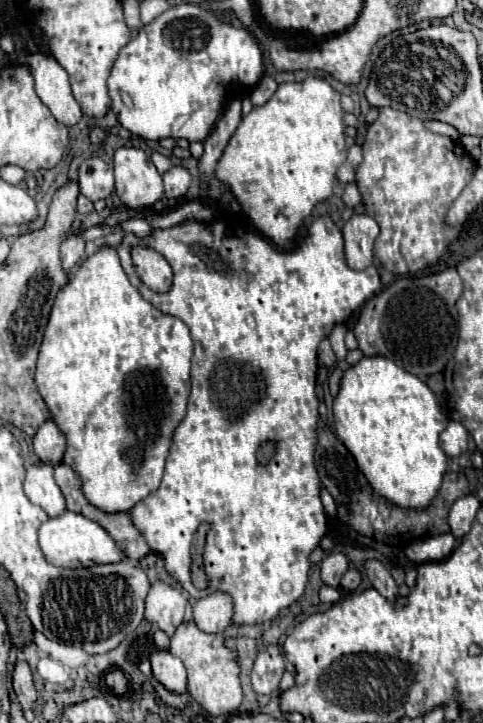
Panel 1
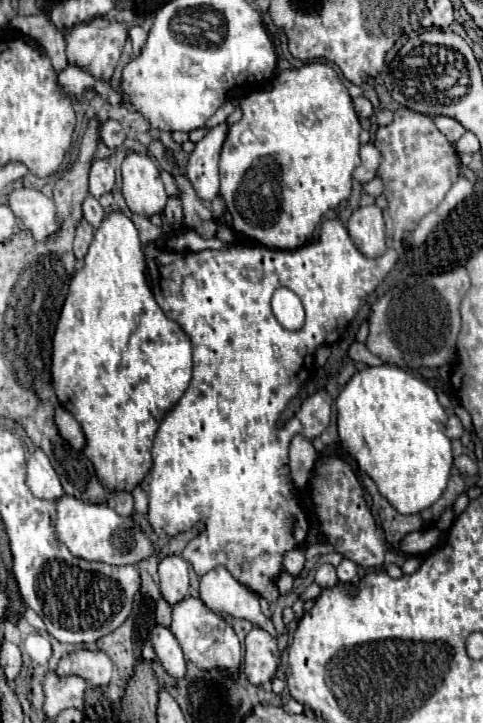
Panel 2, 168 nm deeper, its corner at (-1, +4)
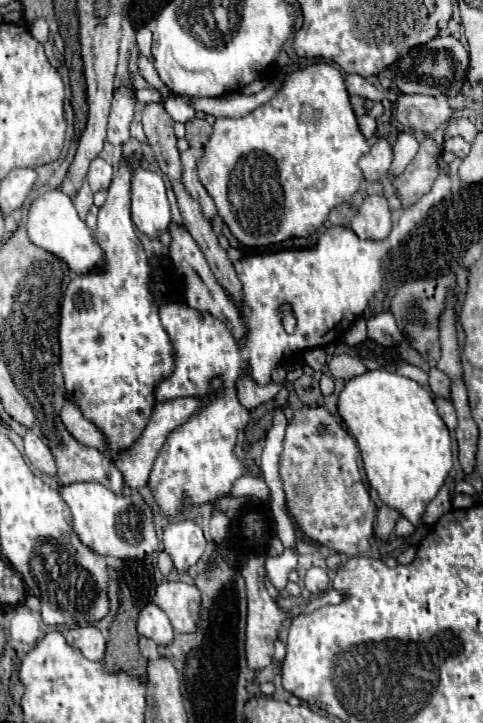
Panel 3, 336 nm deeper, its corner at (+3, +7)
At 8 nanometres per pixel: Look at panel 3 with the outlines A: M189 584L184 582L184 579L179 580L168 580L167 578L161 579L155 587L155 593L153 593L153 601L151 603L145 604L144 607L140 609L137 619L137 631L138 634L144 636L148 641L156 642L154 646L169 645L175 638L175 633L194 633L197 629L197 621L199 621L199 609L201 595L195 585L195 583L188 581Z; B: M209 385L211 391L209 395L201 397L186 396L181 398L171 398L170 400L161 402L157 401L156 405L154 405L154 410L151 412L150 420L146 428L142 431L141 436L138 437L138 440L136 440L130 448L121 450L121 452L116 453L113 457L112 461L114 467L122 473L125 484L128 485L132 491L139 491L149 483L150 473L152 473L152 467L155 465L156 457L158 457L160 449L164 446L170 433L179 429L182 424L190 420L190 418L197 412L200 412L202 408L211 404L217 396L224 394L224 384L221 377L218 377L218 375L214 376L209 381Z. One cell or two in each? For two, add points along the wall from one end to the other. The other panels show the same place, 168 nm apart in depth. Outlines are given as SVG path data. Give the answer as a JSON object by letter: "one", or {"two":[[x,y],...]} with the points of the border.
{"A":{"two":[[152,602],[167,615],[174,633]]},"B":"one"}

